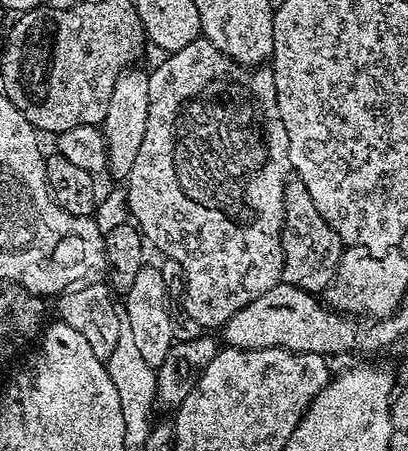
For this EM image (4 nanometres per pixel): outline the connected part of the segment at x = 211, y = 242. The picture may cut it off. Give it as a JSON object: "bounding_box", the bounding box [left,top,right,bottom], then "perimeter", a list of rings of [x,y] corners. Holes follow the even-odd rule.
{"bounding_box":[126,37,291,329],"perimeter":[[[205,37],[192,40],[184,49],[171,51],[166,59],[155,71],[149,72],[148,81],[148,125],[144,129],[144,142],[140,144],[140,154],[136,157],[136,165],[132,165],[132,173],[126,187],[126,203],[130,206],[133,222],[147,240],[154,242],[158,251],[163,251],[166,259],[176,261],[186,275],[186,297],[184,306],[186,317],[191,323],[202,329],[221,329],[226,322],[244,305],[252,305],[256,297],[264,297],[268,289],[278,286],[282,282],[282,266],[284,253],[282,252],[282,228],[284,221],[284,193],[288,176],[291,174],[290,154],[288,153],[288,133],[284,129],[284,121],[280,117],[280,109],[276,101],[276,85],[274,72],[269,66],[259,65],[247,69],[241,63],[230,59],[216,45],[209,43]],[[226,207],[258,207],[258,231],[250,231],[250,219],[246,219],[246,231],[238,231],[242,227],[242,219],[234,219],[234,215],[242,215],[242,211],[226,211]]]}

